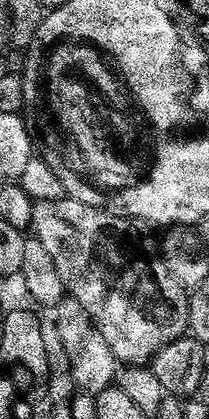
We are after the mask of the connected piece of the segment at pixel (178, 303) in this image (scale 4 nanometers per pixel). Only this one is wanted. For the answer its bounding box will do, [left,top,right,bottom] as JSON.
[30,196,189,366]

